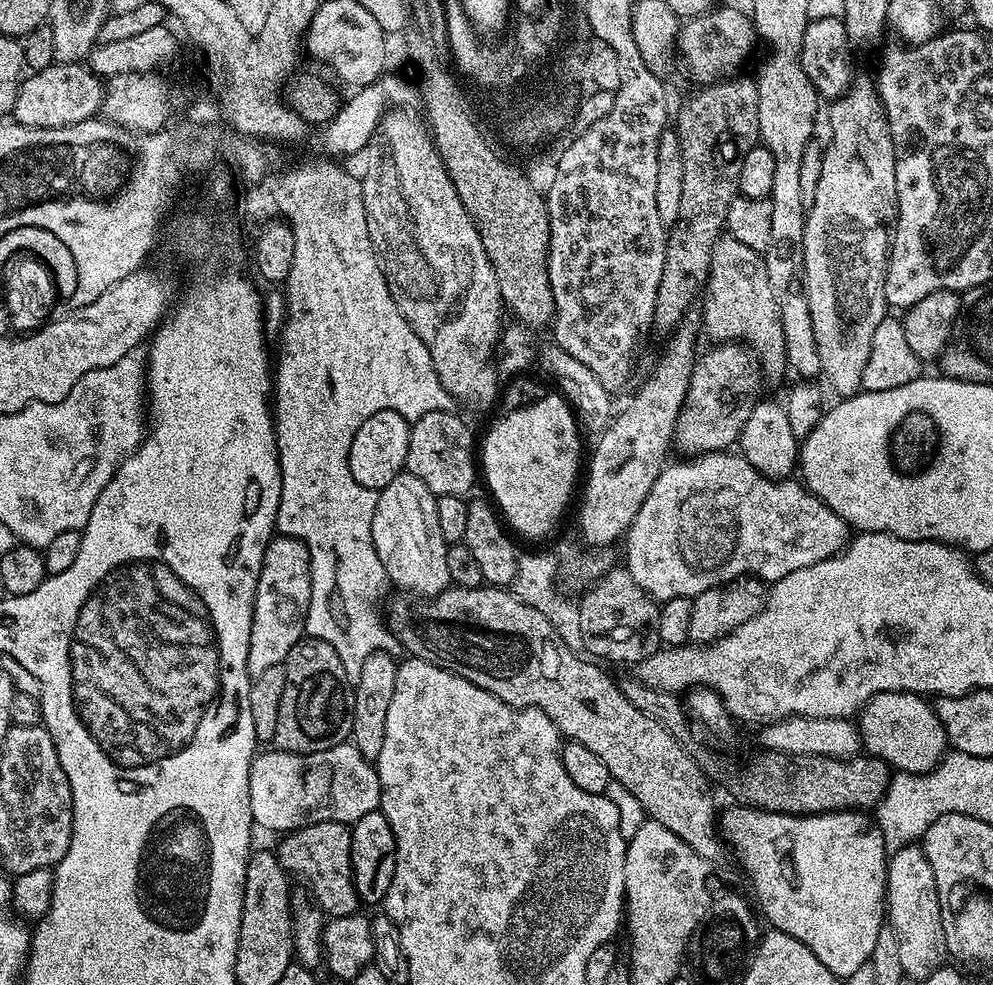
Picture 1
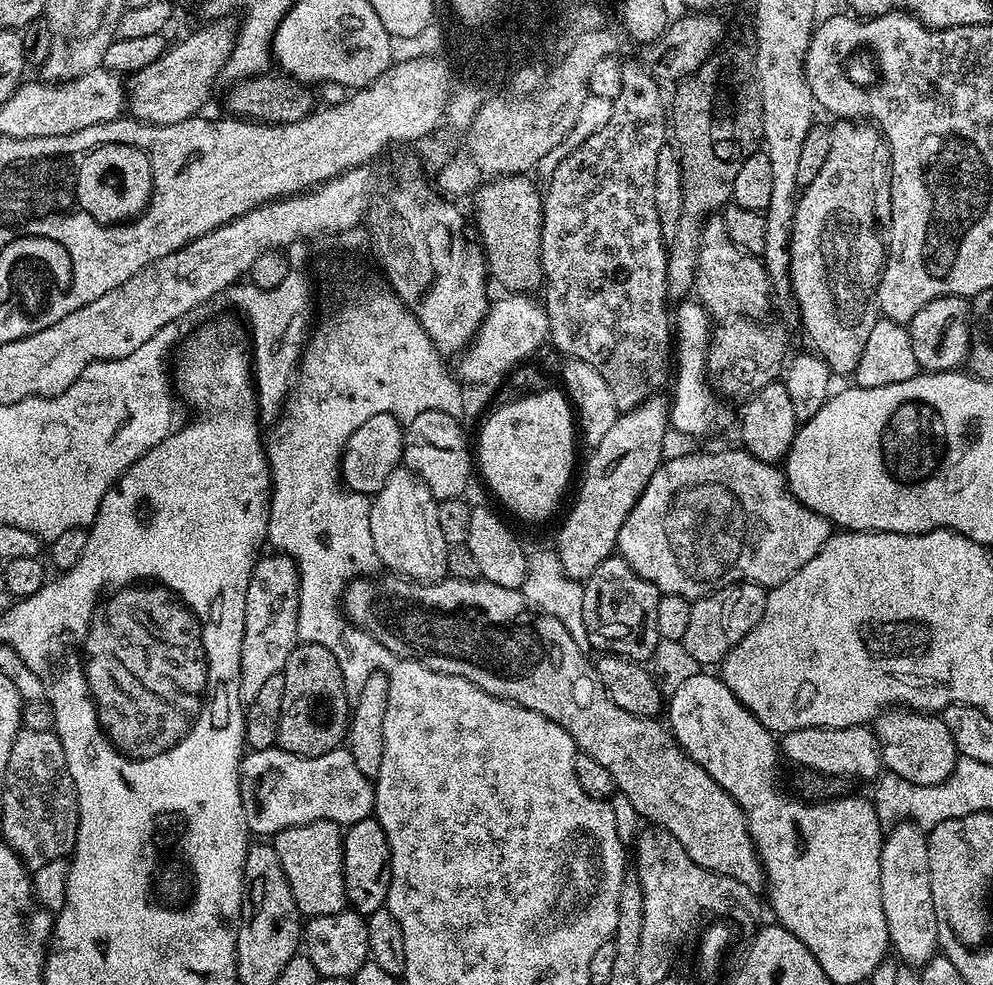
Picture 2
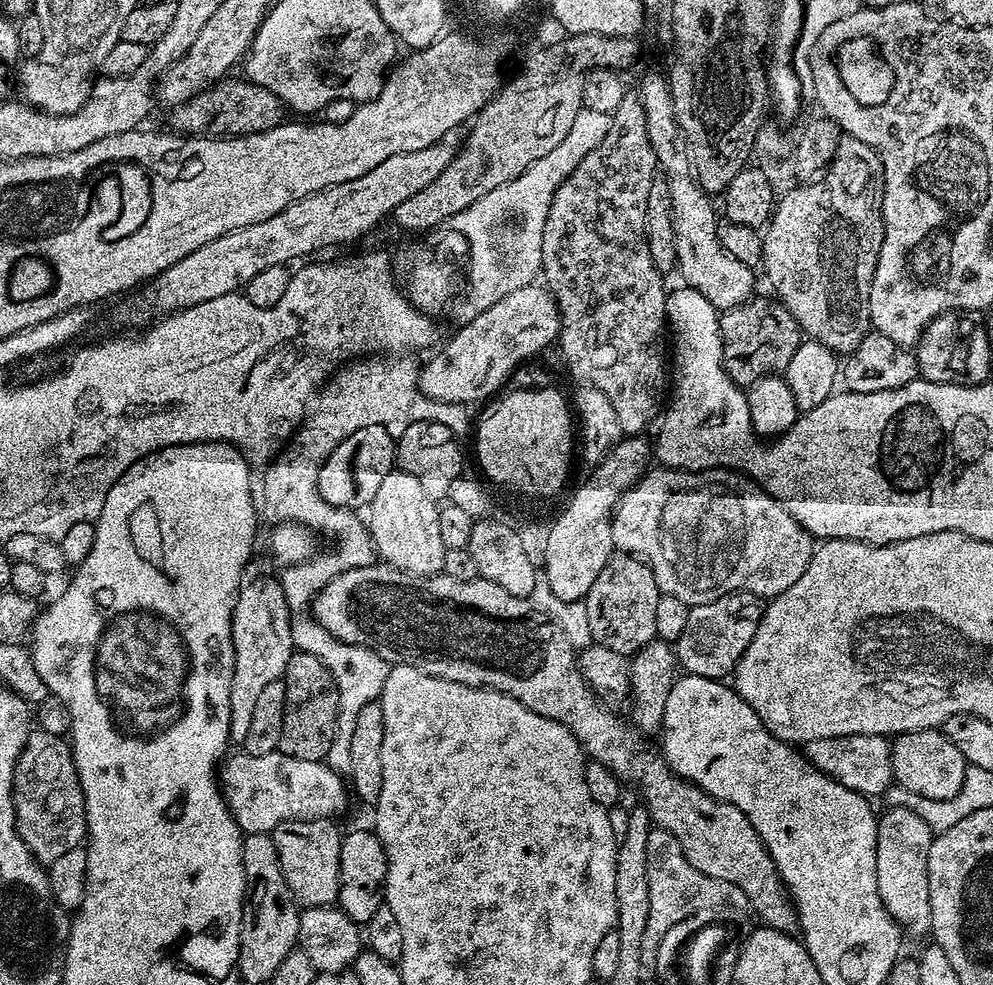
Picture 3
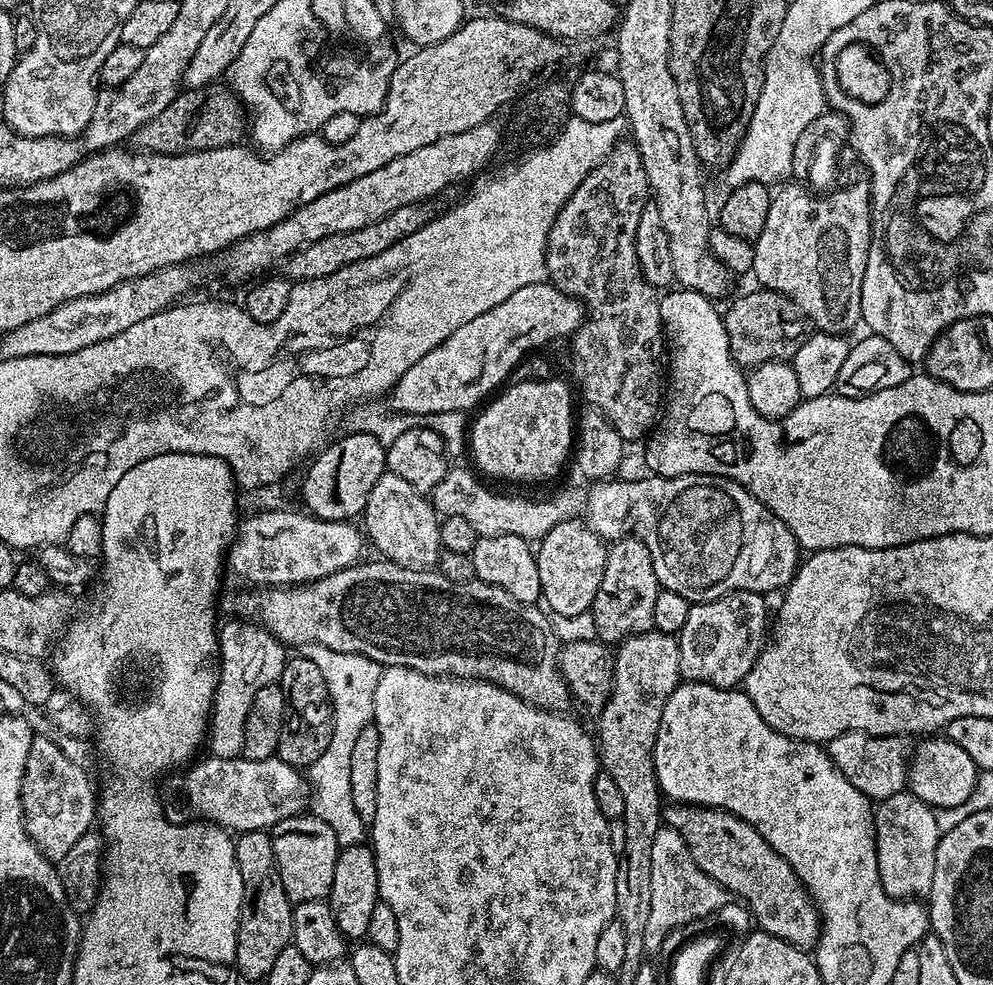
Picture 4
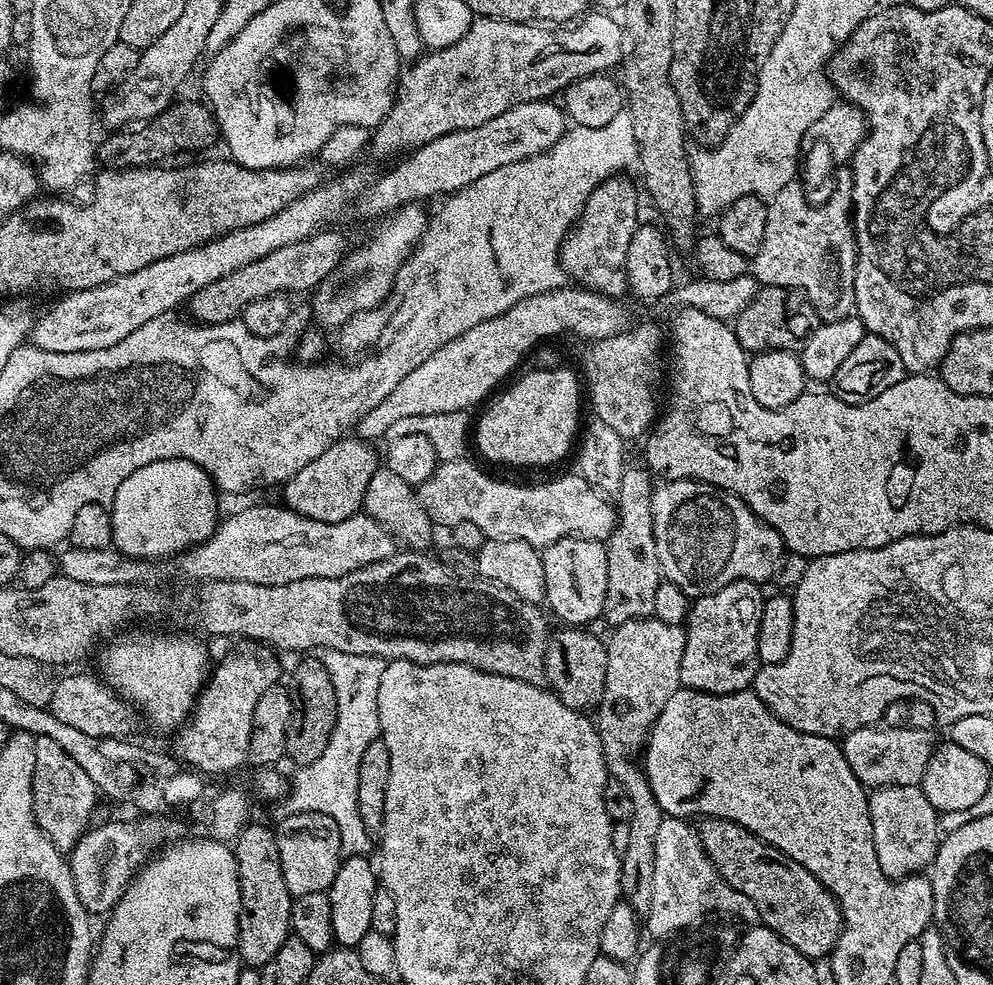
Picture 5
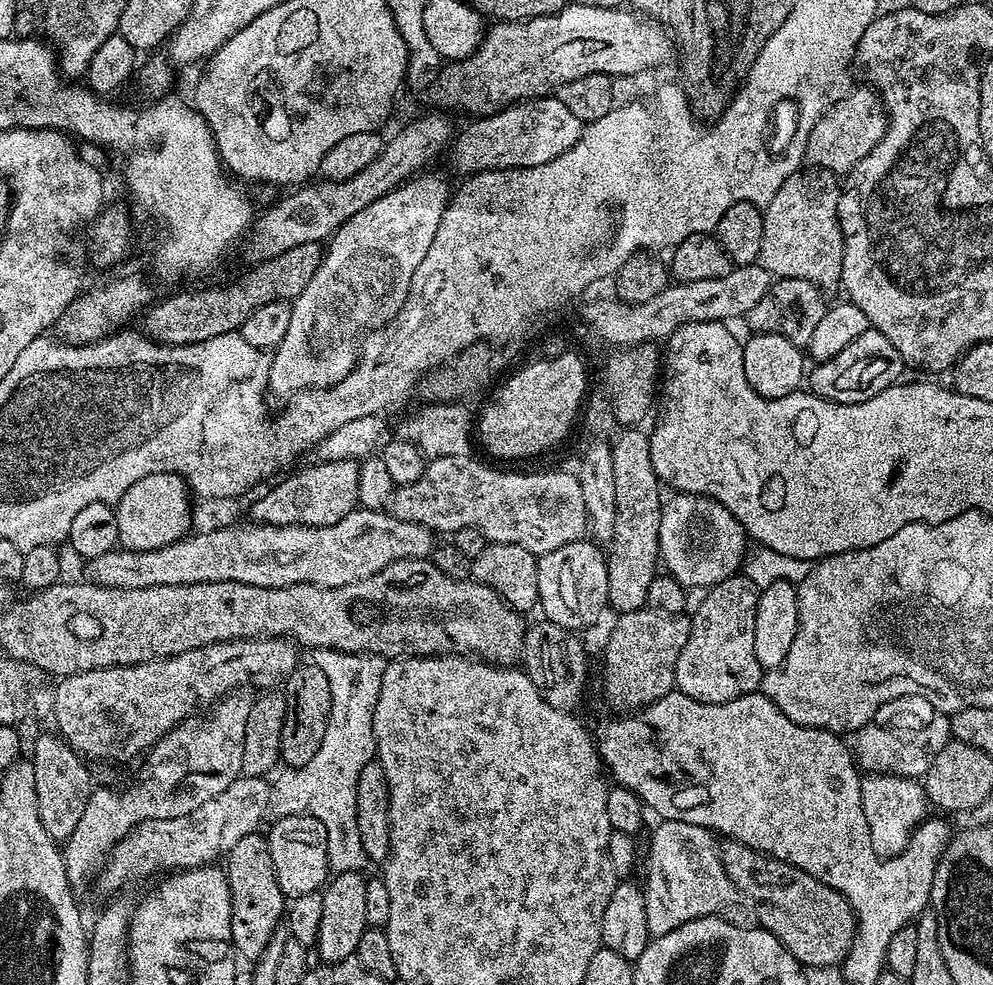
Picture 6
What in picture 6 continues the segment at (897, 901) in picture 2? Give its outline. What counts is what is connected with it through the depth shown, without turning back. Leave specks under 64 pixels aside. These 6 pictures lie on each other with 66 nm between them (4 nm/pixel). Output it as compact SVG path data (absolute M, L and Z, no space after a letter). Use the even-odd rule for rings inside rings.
M873 772L861 779L860 789L862 814L866 814L866 826L870 826L870 842L876 853L887 858L905 852L916 827L924 823L930 812L923 783L920 780L908 780L905 776L887 776L885 772Z

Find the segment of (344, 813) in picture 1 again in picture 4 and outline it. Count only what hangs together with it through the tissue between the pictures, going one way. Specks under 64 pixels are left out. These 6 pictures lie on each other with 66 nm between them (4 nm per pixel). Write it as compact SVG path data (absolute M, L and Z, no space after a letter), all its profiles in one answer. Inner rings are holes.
M277 756L270 759L206 758L179 771L170 788L174 792L182 790L192 803L202 804L203 817L227 831L239 834L270 830L278 821L299 815L309 803L307 777Z

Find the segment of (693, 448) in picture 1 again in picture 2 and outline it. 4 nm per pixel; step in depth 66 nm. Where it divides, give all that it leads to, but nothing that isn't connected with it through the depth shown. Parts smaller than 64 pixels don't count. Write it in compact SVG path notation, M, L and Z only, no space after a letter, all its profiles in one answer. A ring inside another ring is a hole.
M729 318L717 327L717 332L715 329L711 333L706 376L725 401L747 402L762 386L777 383L785 371L790 356L787 330L776 324L760 323L764 322L756 318Z

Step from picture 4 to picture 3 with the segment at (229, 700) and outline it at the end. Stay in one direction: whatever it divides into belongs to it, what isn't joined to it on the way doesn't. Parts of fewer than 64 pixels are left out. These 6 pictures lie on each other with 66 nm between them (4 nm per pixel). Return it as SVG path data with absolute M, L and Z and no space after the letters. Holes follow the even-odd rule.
M260 576L257 580L249 579L236 594L236 604L232 607L232 645L234 646L234 670L230 686L230 726L231 739L243 742L246 729L250 727L250 713L262 691L269 682L281 679L292 653L292 611L288 608L288 599L284 593L284 585L272 576Z

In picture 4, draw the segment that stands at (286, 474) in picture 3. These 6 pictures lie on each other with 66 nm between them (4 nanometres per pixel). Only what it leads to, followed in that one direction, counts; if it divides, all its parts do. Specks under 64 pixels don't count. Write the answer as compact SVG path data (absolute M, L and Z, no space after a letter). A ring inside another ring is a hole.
M321 644L303 645L302 655L314 662L318 670L322 670L322 678L326 678L326 686L332 699L330 746L326 746L318 762L306 769L310 785L310 808L318 818L325 820L336 831L336 840L341 846L359 844L366 836L366 822L358 818L354 802L350 798L350 758L358 734L362 734L362 730L366 730L373 723L374 690L378 690L382 666L362 654L335 652Z

